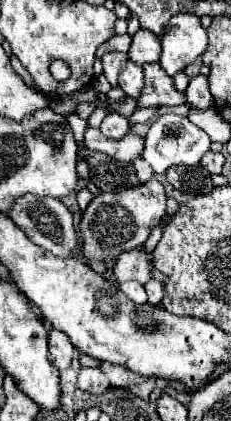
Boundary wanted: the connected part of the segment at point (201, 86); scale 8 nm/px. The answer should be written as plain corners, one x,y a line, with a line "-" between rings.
197,75
189,81
189,87
185,91
187,105
193,109
211,109
213,107
213,97
209,93
209,81
205,75

